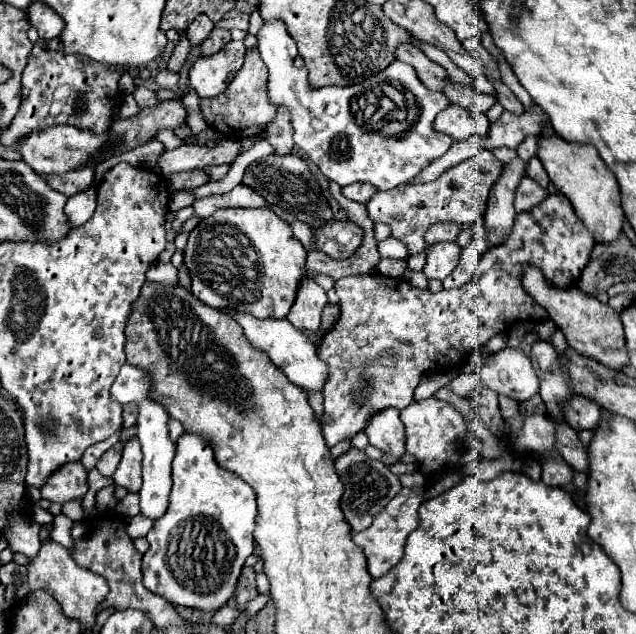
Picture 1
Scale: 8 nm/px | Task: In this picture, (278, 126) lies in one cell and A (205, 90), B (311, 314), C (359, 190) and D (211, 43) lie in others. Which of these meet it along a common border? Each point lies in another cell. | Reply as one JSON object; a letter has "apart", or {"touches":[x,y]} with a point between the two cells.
{"A":"apart","B":"apart","C":"apart","D":"apart"}

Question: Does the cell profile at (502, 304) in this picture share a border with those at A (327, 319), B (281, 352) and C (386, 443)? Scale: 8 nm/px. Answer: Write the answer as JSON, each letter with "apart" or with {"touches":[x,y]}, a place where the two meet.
{"A":{"touches":[337,320]},"B":{"touches":[324,364]},"C":{"touches":[379,410]}}

